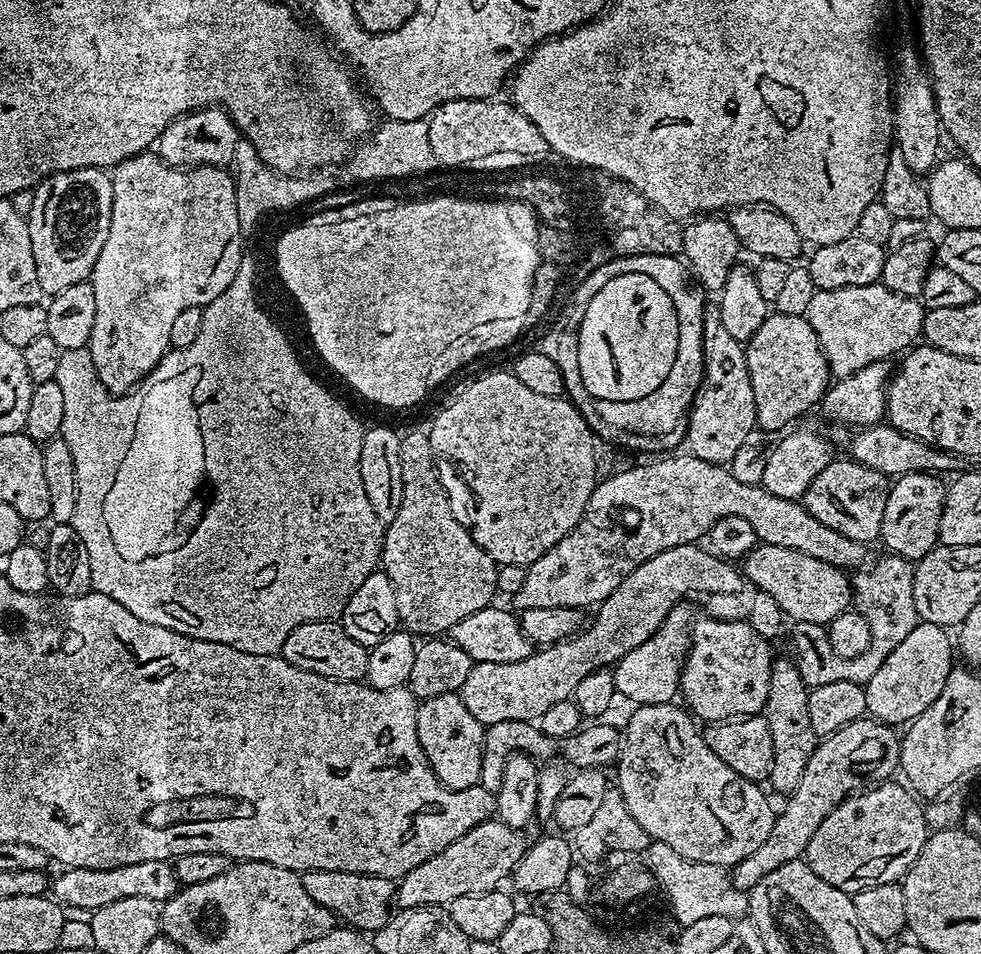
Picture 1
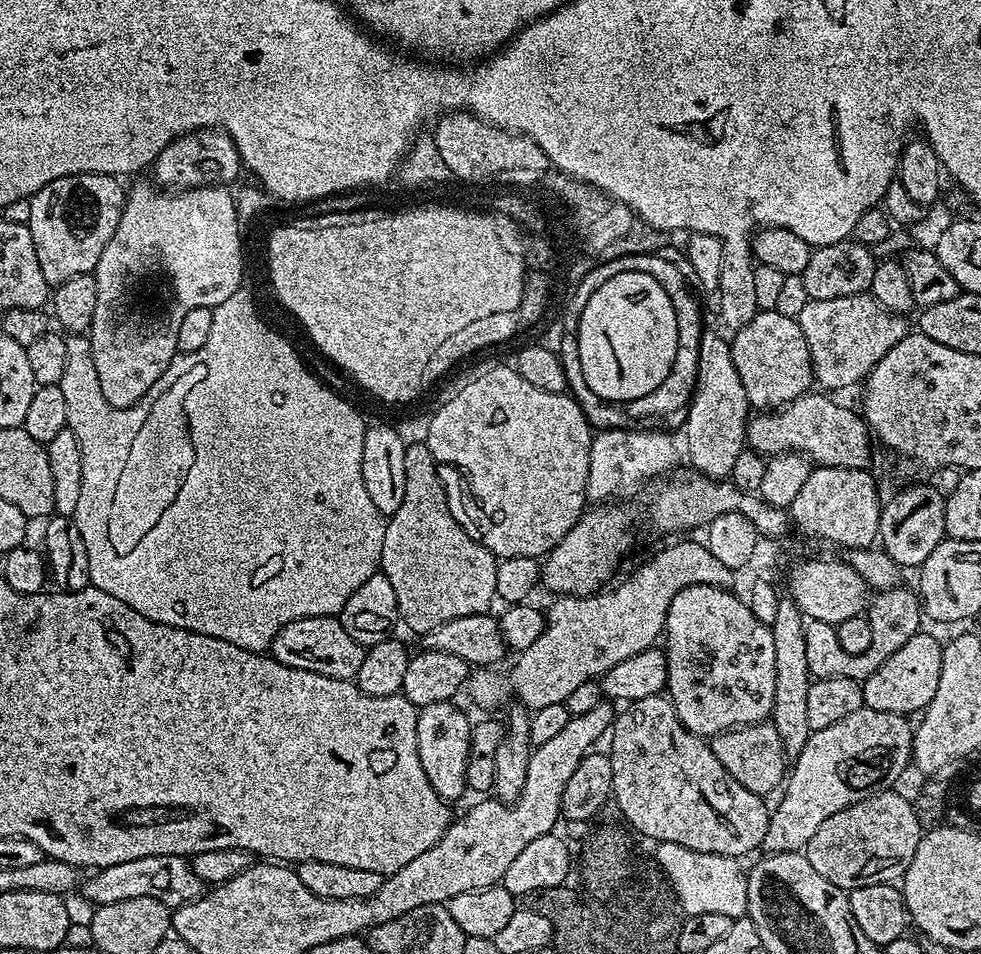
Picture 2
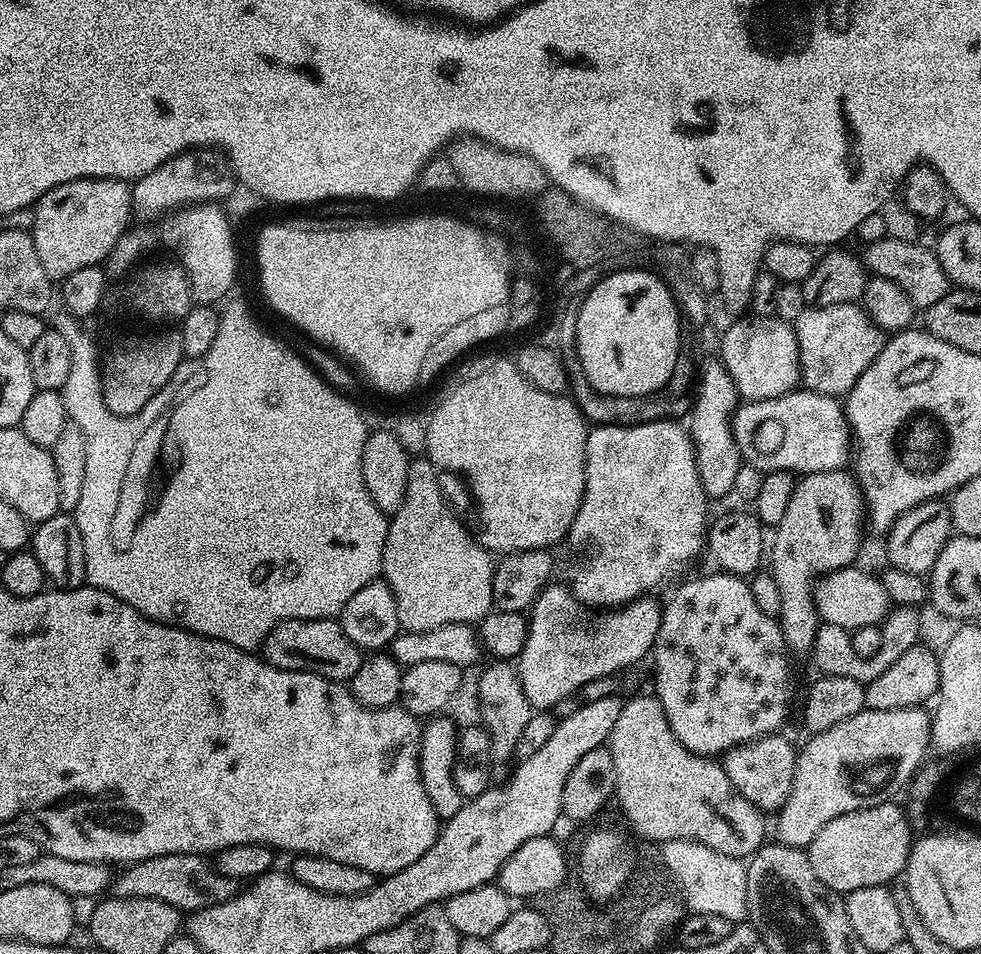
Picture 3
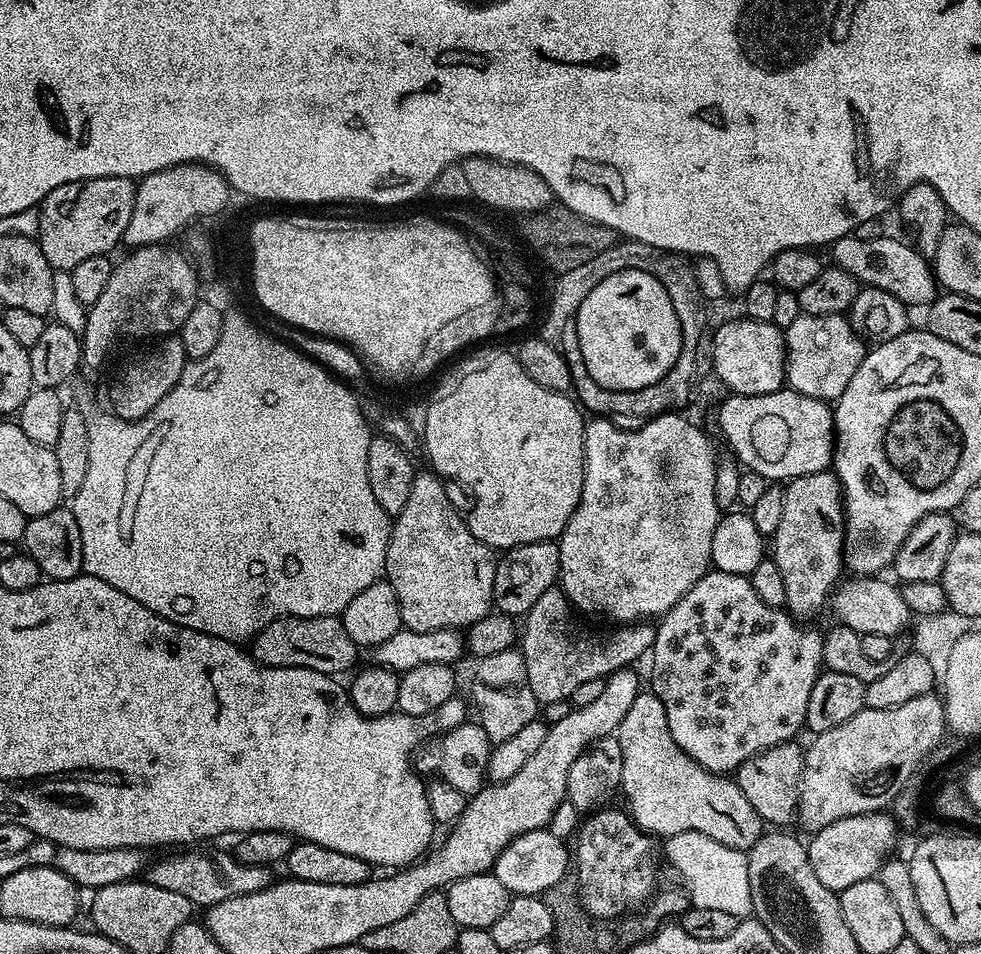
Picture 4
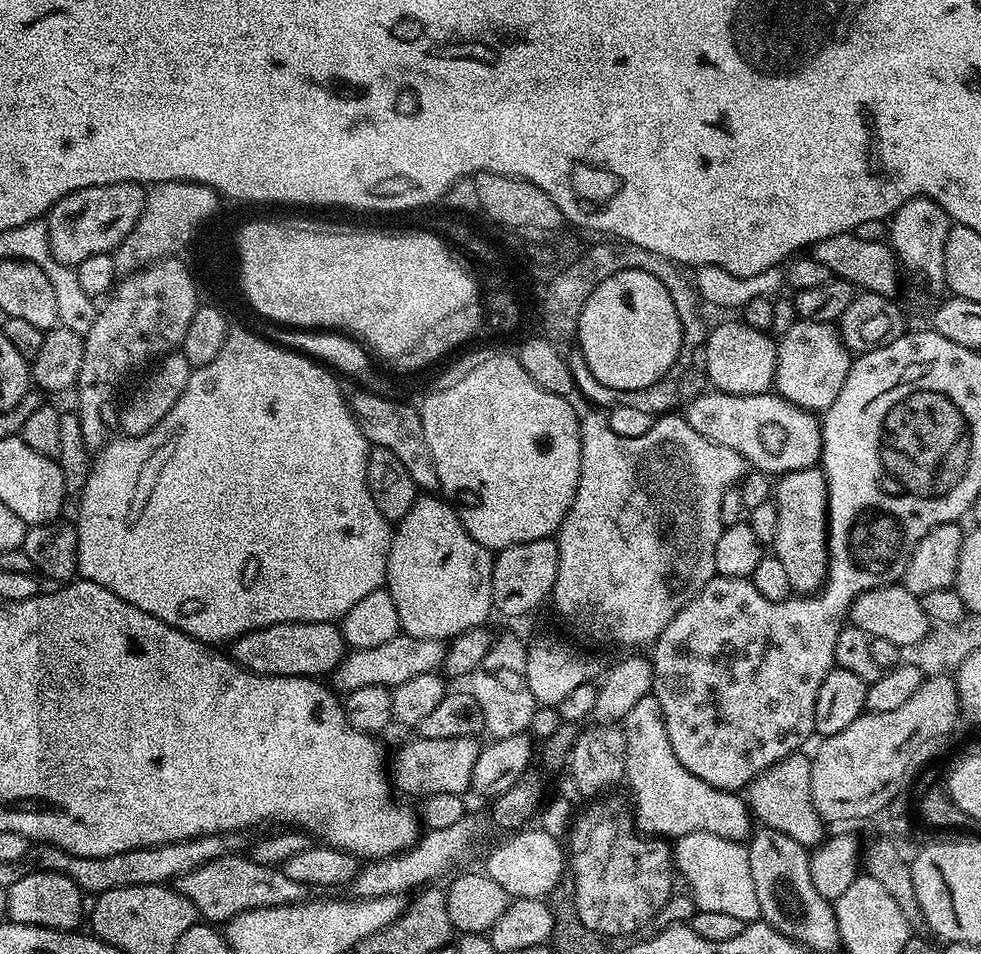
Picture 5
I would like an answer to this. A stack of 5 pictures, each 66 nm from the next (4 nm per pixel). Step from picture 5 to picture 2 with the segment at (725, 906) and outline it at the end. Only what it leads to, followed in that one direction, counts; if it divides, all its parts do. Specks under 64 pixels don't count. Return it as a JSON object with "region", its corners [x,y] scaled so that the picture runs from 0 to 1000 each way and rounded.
{"region":[[[673,883],[667,889],[667,901],[677,919],[685,926],[689,947],[697,960],[740,958],[754,962],[762,954],[762,919],[748,897],[720,895],[687,883]]]}

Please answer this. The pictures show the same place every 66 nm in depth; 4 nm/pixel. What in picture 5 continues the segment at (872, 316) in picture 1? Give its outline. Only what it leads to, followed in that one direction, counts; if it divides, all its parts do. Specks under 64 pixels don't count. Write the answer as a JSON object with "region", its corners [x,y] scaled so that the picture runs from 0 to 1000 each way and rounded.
{"region":[[[812,334],[805,346],[794,353],[791,363],[790,410],[798,419],[829,434],[839,433],[854,417],[858,400],[869,387],[870,370],[856,357],[856,349],[847,339]]]}

